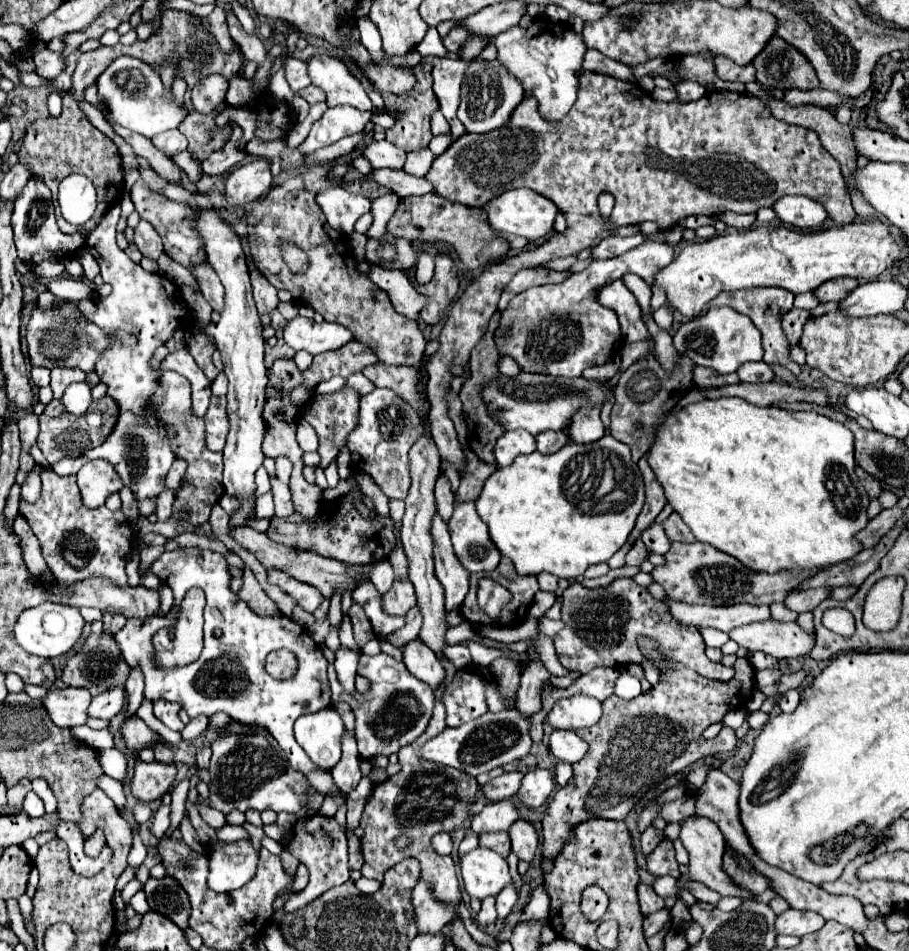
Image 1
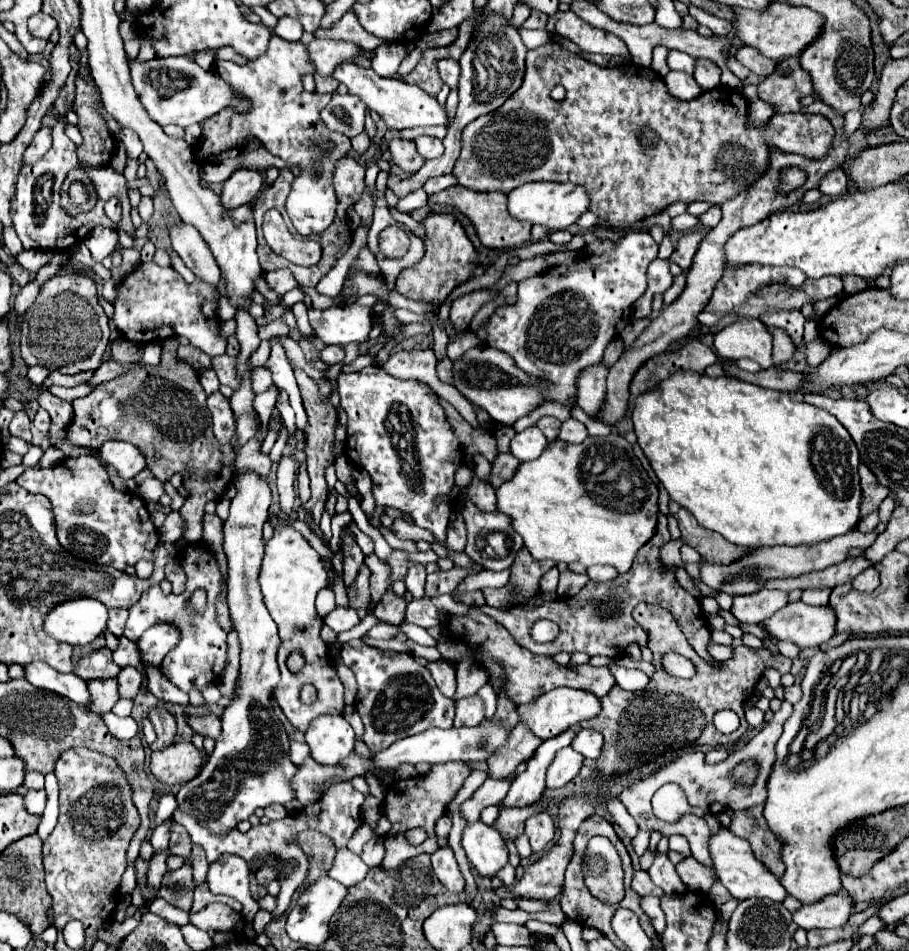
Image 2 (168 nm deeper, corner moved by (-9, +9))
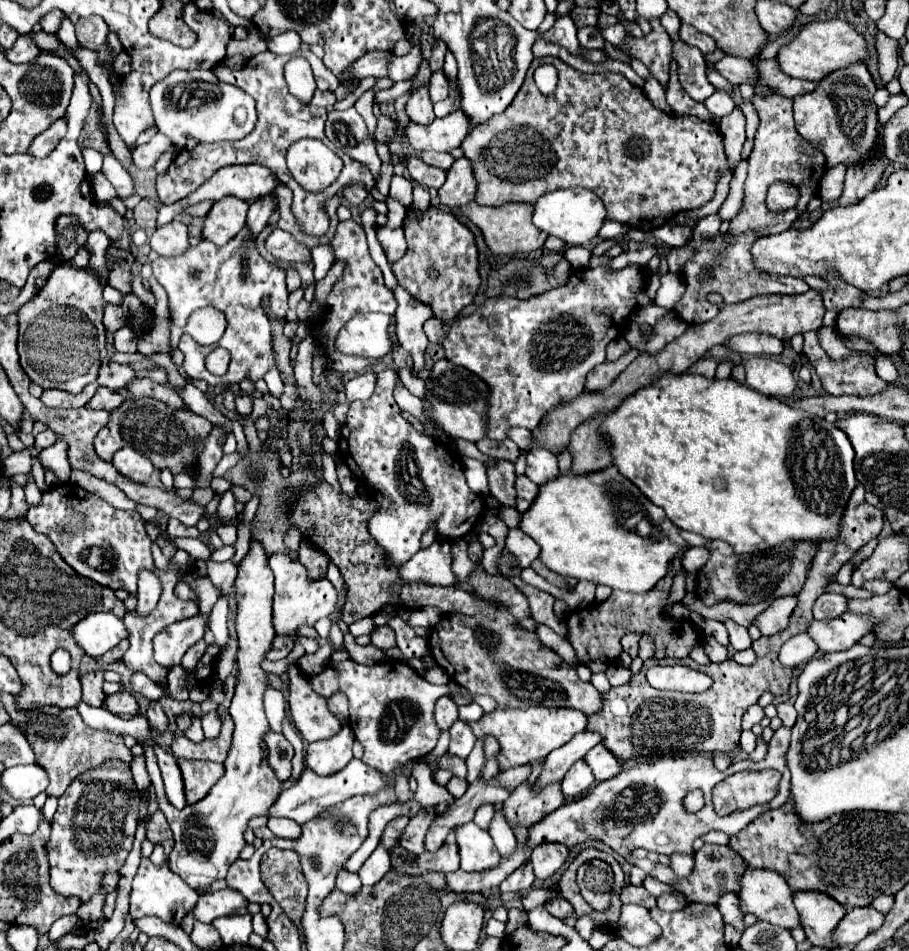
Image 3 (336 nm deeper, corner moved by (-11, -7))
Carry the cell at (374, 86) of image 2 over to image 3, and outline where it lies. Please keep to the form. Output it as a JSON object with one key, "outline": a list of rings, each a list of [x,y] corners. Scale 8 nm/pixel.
{"outline":[[[451,112],[445,118],[435,118],[429,126],[409,124],[405,136],[415,150],[451,152],[459,148],[471,130],[471,118],[465,112]]]}

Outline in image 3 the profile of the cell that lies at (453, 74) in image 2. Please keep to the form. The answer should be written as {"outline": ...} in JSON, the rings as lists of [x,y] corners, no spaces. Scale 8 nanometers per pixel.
{"outline":[[[435,72],[429,80],[429,96],[431,102],[439,102],[447,98],[447,78],[443,72]]]}

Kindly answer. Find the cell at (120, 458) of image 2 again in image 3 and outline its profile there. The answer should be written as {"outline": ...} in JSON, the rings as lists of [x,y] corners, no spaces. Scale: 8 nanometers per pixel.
{"outline":[[[133,448],[119,450],[113,458],[113,464],[121,474],[125,474],[127,478],[131,478],[133,482],[139,482],[139,484],[145,484],[155,470],[151,460],[147,460],[141,452],[135,452]]]}

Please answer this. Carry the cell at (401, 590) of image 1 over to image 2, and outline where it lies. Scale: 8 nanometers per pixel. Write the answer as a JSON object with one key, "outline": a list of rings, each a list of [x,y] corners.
{"outline":[[[387,590],[381,602],[375,606],[375,616],[389,624],[401,624],[405,618],[405,610],[407,610],[405,598],[395,594],[393,590]]]}

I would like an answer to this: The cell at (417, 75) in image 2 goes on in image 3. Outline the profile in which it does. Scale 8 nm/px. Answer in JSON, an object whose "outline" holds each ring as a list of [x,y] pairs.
{"outline":[[[427,86],[419,88],[411,94],[411,98],[405,104],[405,110],[407,110],[409,120],[415,124],[431,124],[431,120],[435,120],[433,104],[427,96]]]}

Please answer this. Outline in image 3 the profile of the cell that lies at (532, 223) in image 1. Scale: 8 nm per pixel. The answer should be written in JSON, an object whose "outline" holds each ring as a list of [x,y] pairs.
{"outline":[[[567,188],[567,190],[555,190],[547,196],[541,196],[535,202],[535,214],[533,214],[533,224],[547,232],[549,236],[557,236],[565,240],[569,246],[579,246],[579,244],[589,244],[599,228],[605,222],[605,206],[599,196],[595,196],[587,188]]]}

